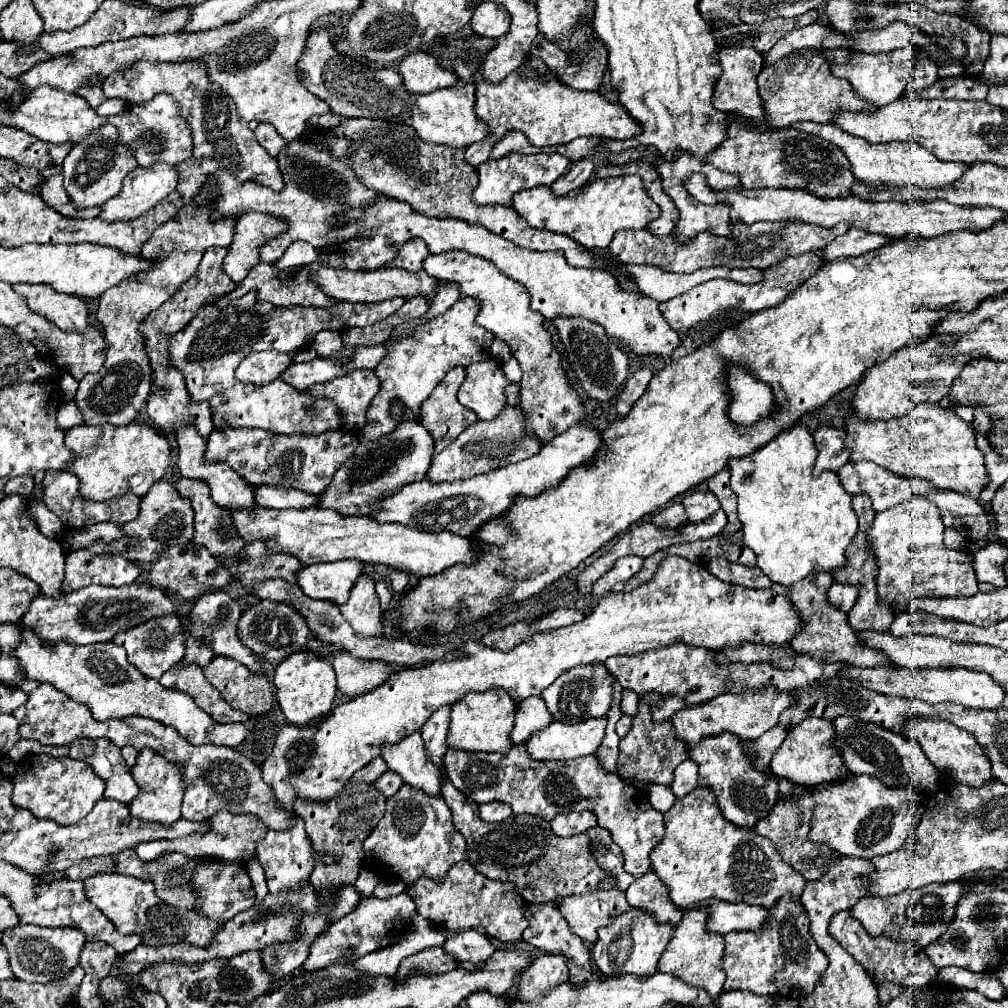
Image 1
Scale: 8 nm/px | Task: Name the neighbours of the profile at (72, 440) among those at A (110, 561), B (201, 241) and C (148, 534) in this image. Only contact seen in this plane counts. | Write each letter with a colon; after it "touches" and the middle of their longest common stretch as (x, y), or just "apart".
A: apart
B: touches (109, 425)
C: touches (151, 486)

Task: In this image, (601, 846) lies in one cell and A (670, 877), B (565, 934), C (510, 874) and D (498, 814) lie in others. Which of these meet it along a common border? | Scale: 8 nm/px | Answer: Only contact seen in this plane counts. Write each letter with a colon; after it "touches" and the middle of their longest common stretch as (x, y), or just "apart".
A: apart
B: apart
C: touches (597, 861)
D: apart

